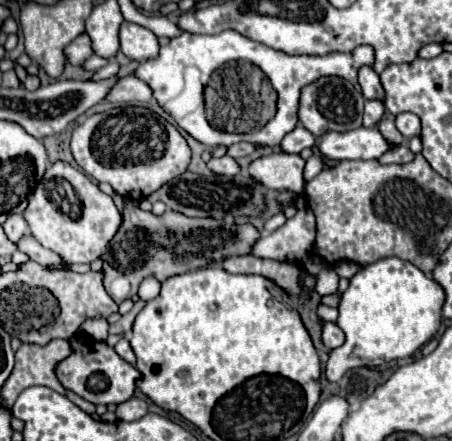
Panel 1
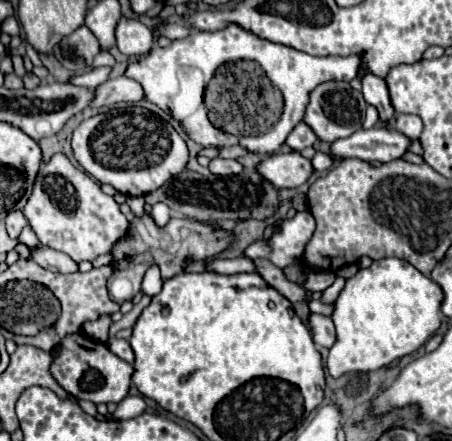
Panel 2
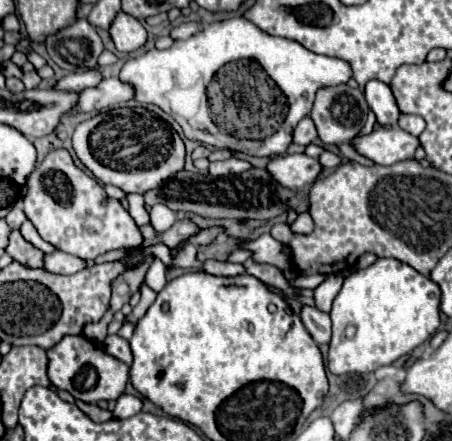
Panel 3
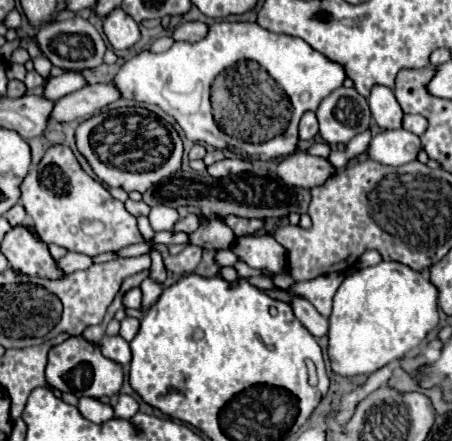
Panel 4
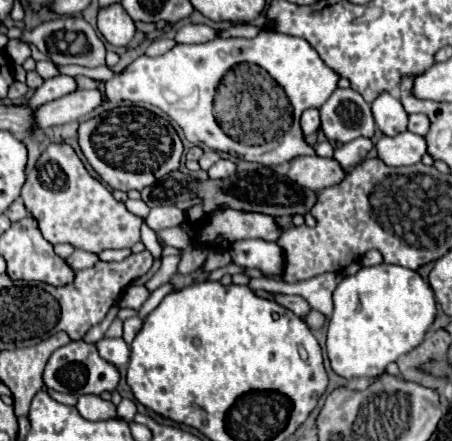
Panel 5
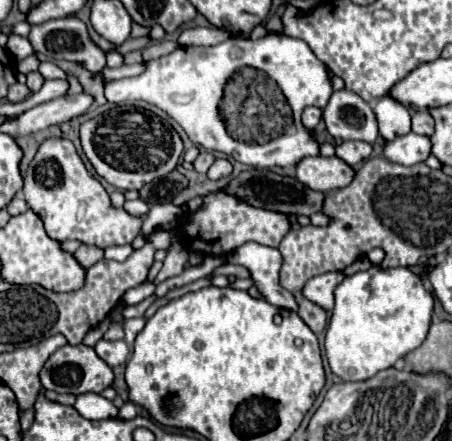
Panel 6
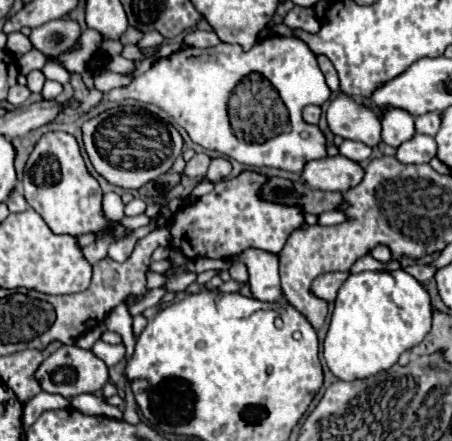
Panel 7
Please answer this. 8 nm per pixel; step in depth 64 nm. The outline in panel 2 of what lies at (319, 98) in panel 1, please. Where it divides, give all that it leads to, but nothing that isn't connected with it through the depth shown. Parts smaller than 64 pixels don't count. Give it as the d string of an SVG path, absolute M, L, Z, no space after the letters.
M330 80L318 84L310 92L310 102L306 106L302 122L306 122L320 140L328 142L328 140L336 140L336 136L350 136L352 132L356 132L356 128L362 128L364 116L366 116L366 102L362 92L354 90L348 82Z

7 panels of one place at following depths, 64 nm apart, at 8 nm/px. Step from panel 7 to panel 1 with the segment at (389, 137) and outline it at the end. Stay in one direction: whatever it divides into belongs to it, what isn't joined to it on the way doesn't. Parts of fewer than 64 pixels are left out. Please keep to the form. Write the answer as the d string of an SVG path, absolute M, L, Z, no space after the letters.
M362 66L358 70L358 84L362 86L362 94L366 98L384 100L384 88L380 88L380 78L370 66Z

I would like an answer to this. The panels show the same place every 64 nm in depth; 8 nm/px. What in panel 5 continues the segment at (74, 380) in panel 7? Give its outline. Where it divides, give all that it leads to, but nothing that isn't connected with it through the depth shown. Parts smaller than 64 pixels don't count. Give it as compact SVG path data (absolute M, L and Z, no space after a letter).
M74 340L66 346L60 346L52 352L46 370L44 370L44 384L56 392L70 392L76 396L82 394L102 394L102 392L114 392L120 380L120 372L114 364L102 360L98 356L98 350L94 344L88 344L84 340Z

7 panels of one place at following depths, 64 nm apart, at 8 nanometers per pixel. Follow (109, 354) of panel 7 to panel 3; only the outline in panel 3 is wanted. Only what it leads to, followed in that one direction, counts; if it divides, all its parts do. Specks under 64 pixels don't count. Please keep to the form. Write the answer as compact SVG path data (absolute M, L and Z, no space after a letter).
M106 336L104 340L104 348L110 356L116 356L118 360L122 360L124 364L132 364L132 352L130 352L130 344L128 340L120 338L120 336Z

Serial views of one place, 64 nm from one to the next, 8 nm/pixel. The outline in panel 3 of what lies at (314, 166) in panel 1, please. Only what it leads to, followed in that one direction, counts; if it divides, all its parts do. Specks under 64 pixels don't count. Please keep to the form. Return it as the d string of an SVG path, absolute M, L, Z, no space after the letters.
M322 152L322 154L320 154L320 158L318 158L318 162L320 162L320 166L322 166L324 174L328 174L328 172L332 172L332 170L334 170L334 166L338 168L340 158L338 158L336 154L332 154L332 152Z

